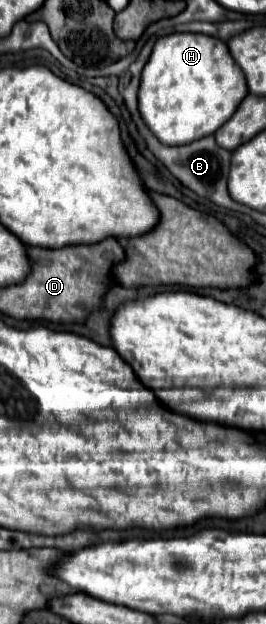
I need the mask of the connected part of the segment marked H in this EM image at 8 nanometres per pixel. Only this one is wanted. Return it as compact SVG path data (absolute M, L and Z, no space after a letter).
M173 33L157 39L143 69L139 111L161 143L181 145L213 135L231 119L247 93L241 67L229 59L225 41L201 33Z

